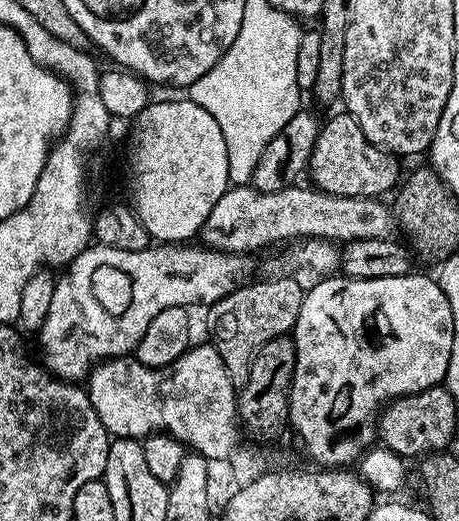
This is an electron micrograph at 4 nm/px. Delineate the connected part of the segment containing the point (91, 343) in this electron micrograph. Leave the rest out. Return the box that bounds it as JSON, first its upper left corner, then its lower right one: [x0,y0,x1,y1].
[39,245,248,380]

